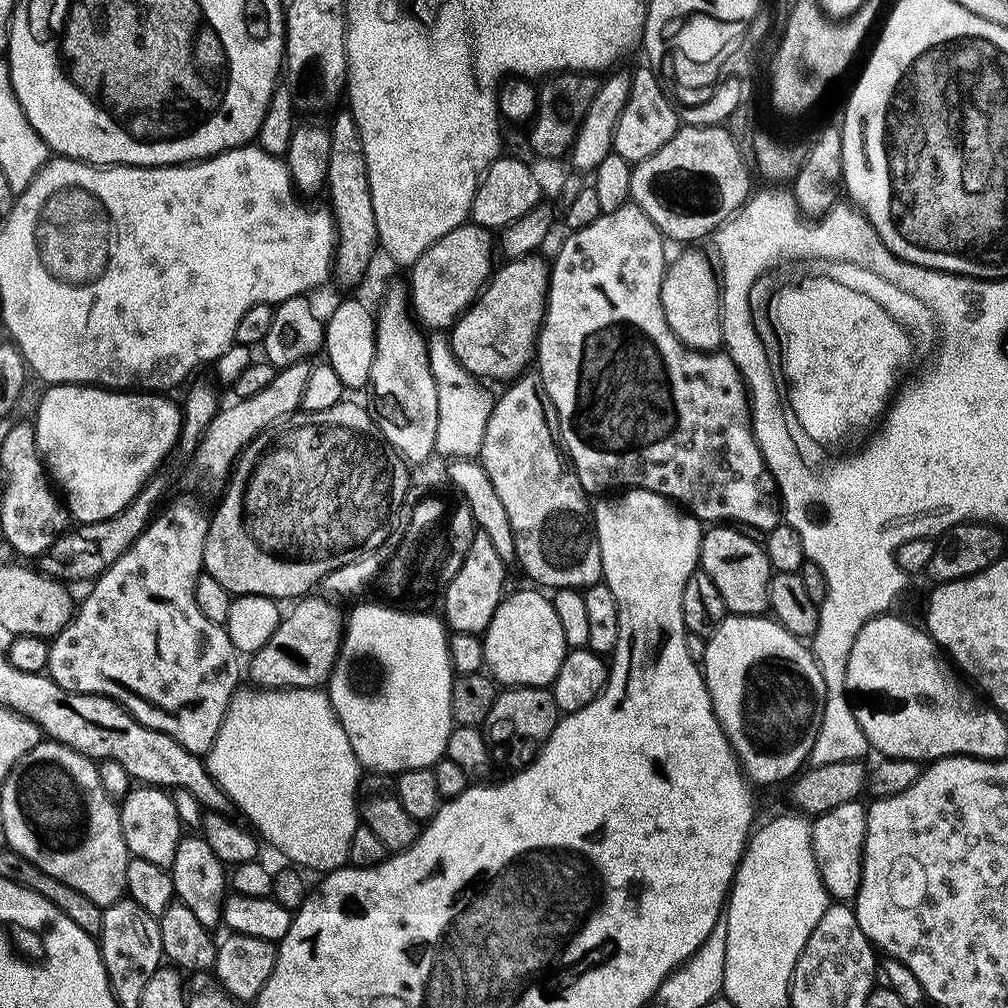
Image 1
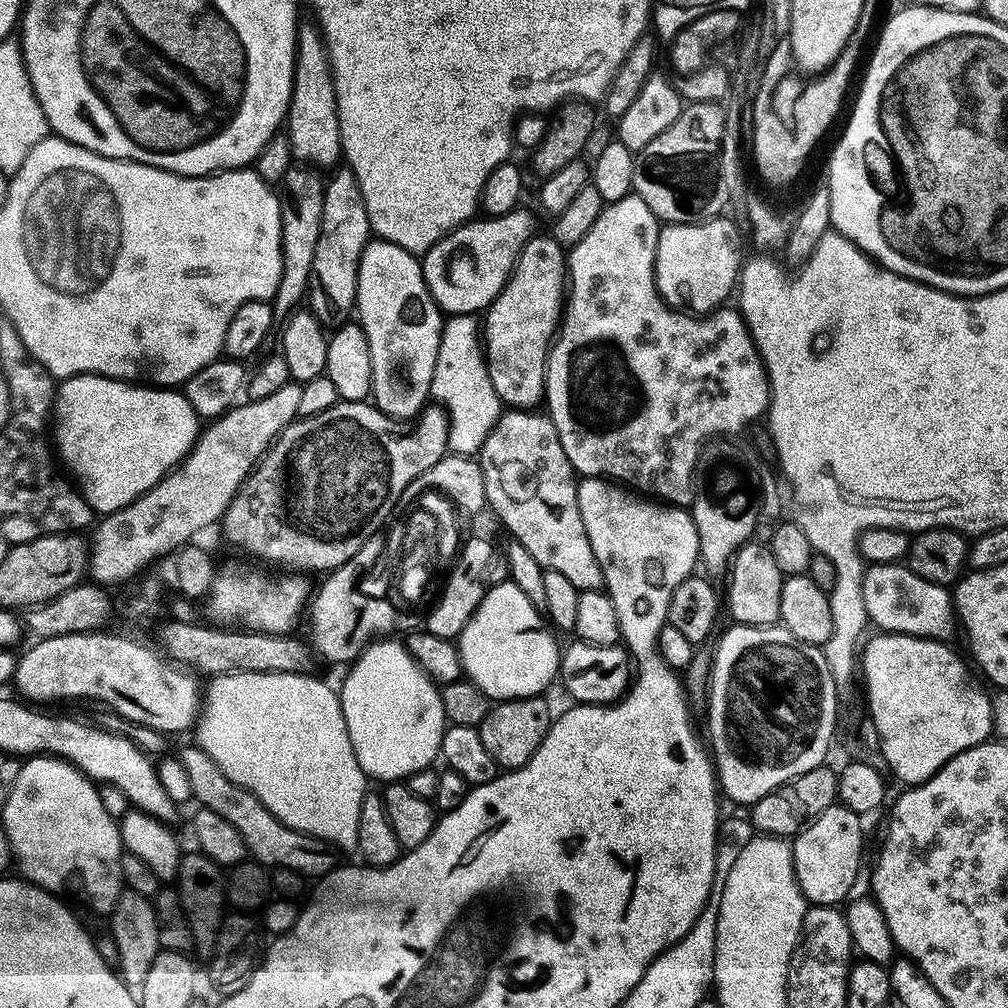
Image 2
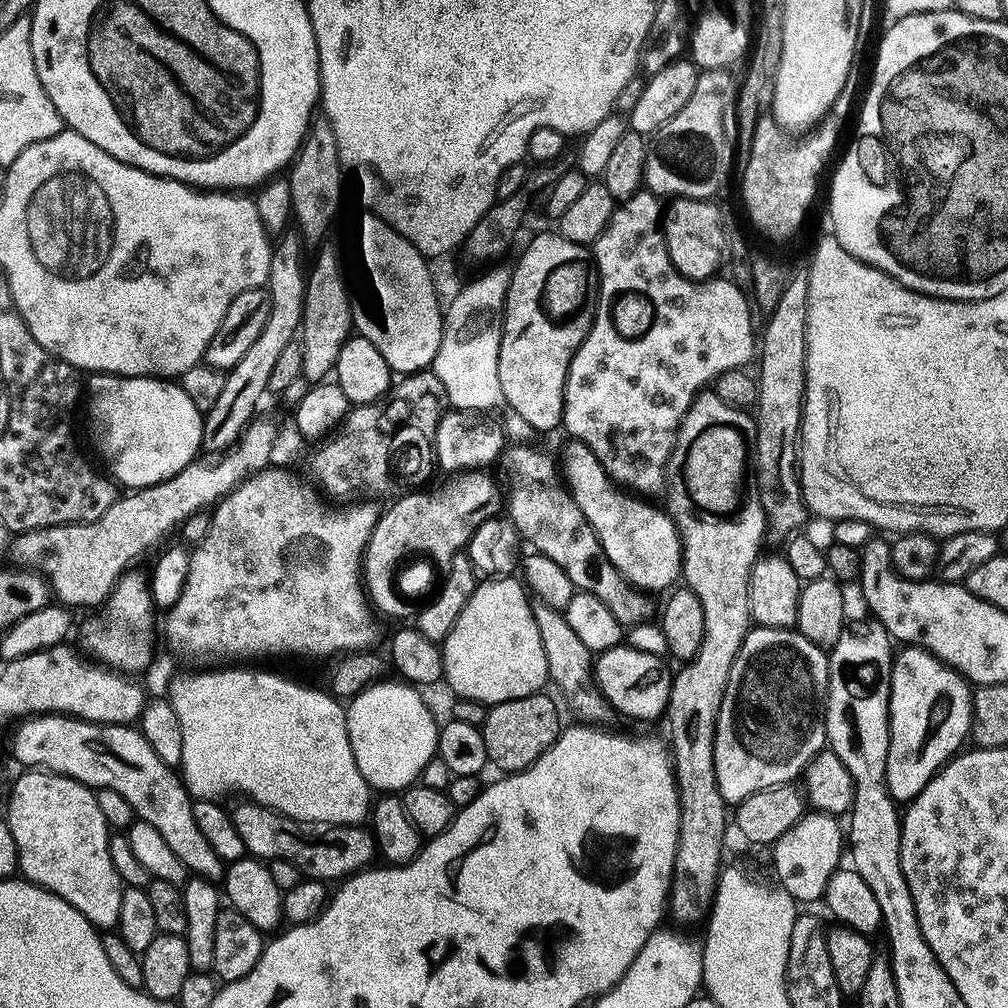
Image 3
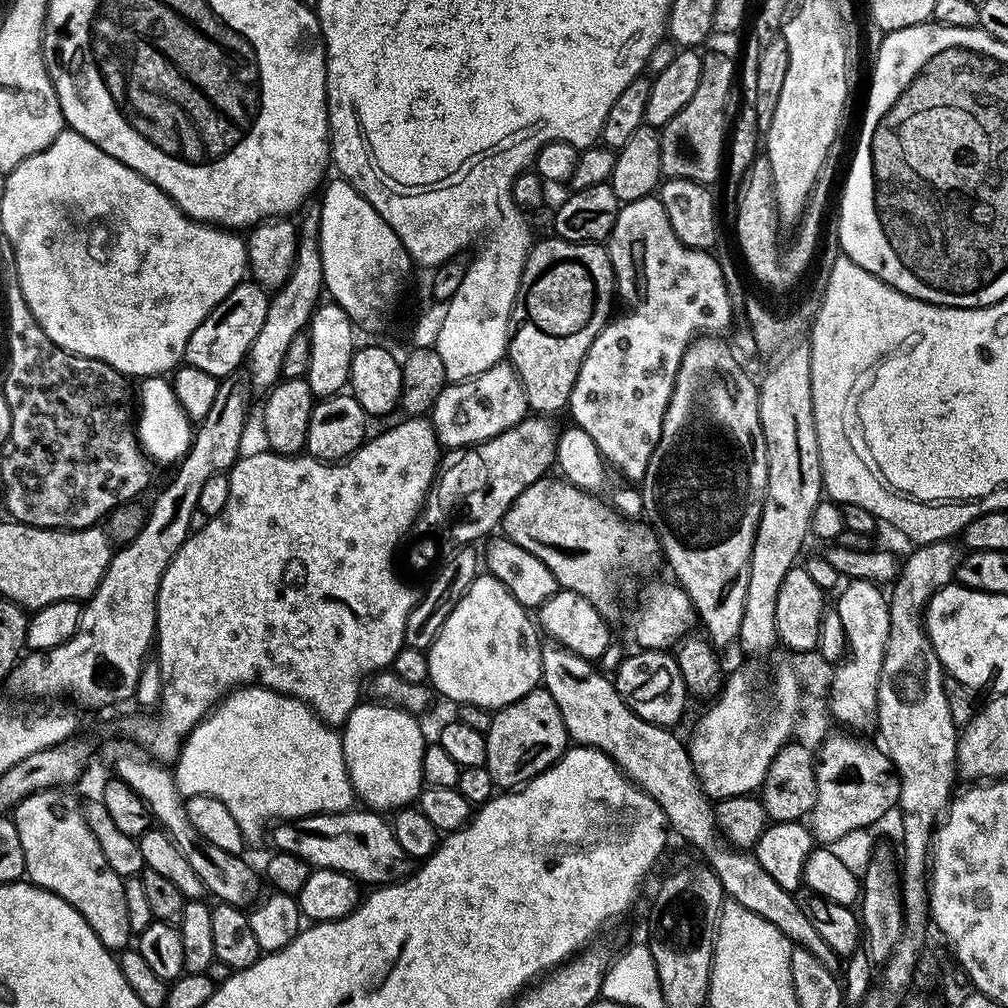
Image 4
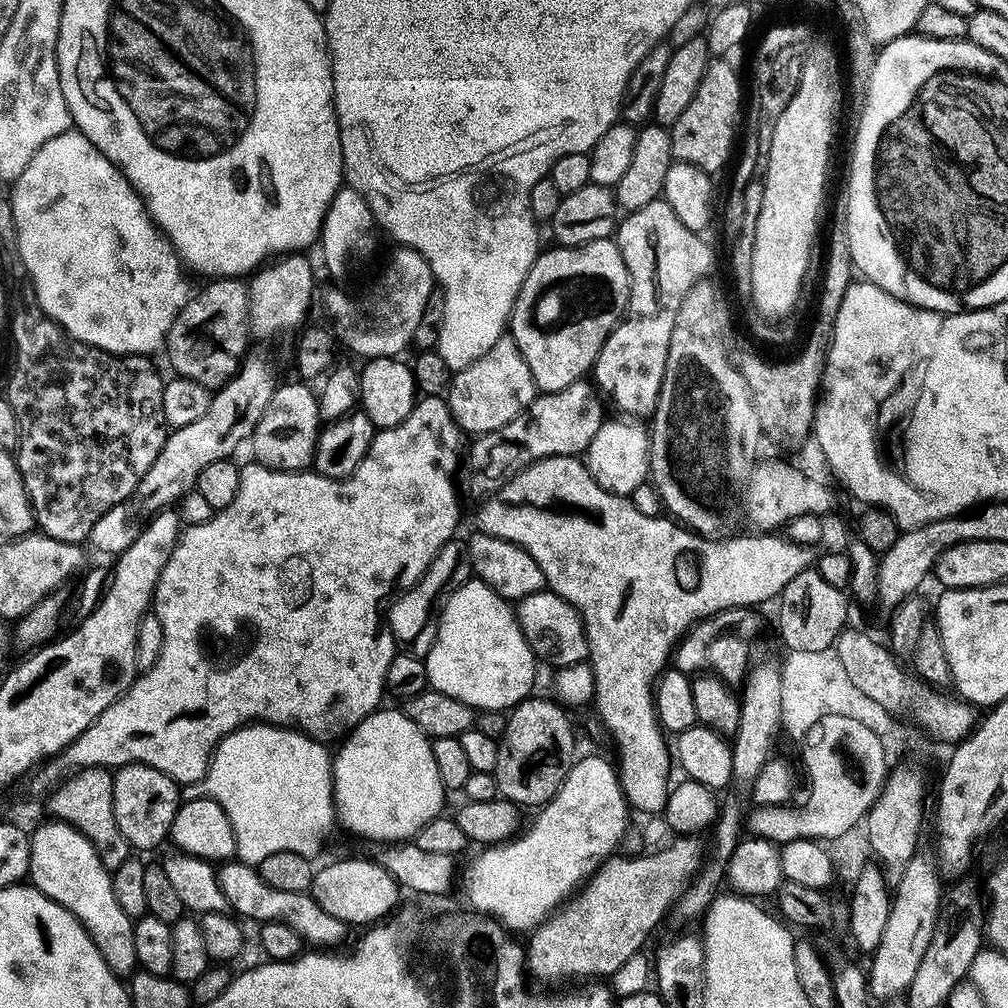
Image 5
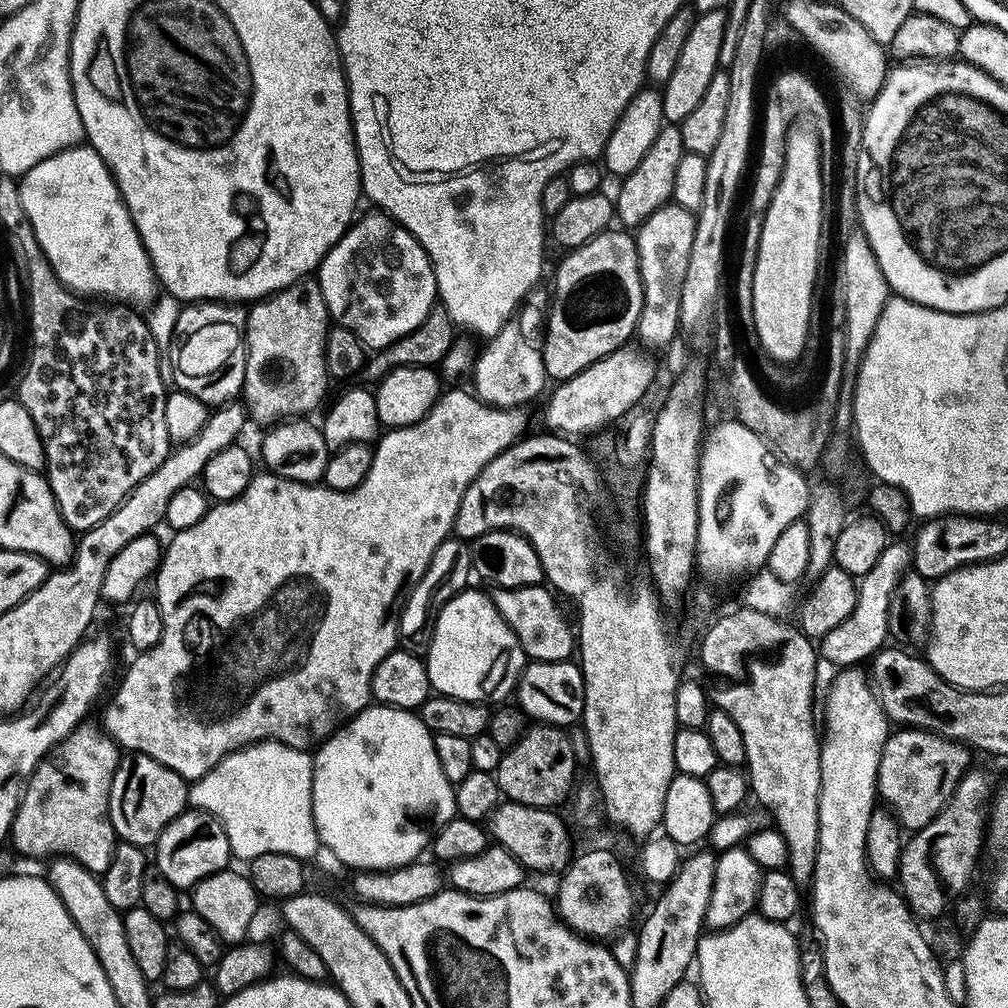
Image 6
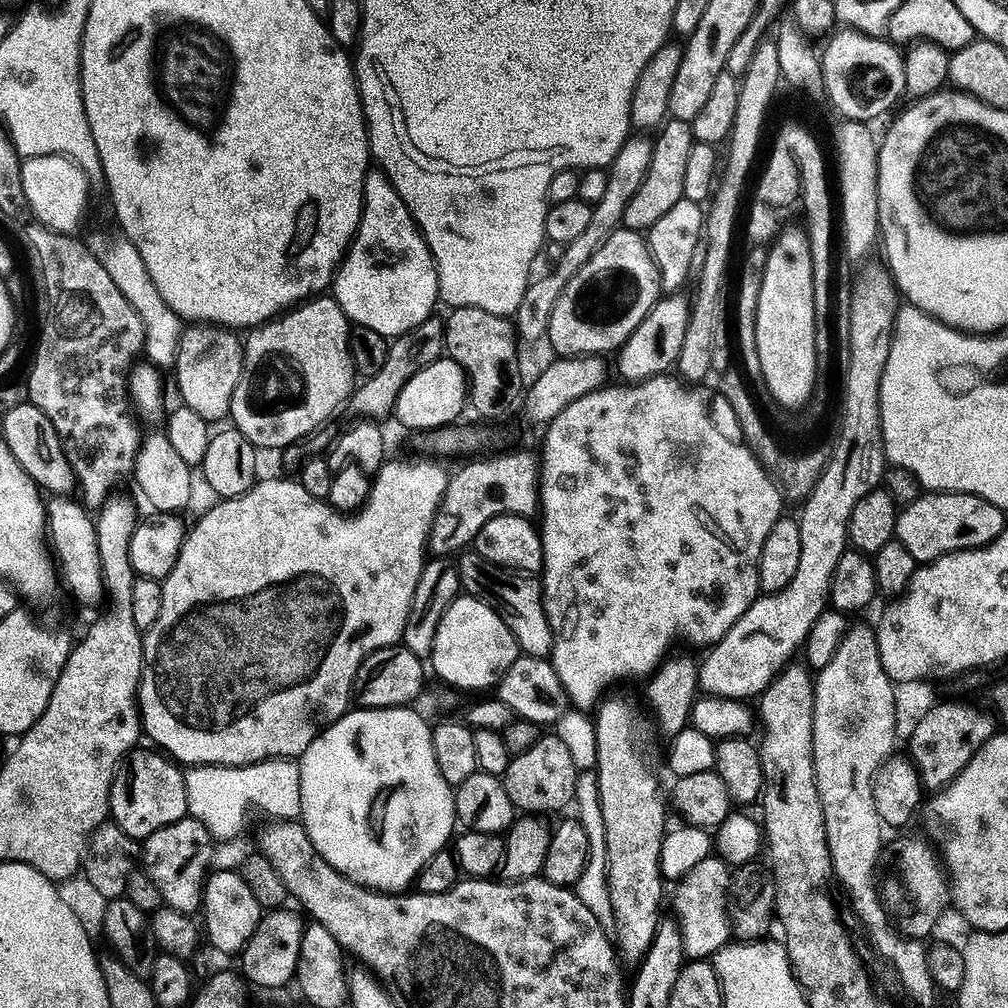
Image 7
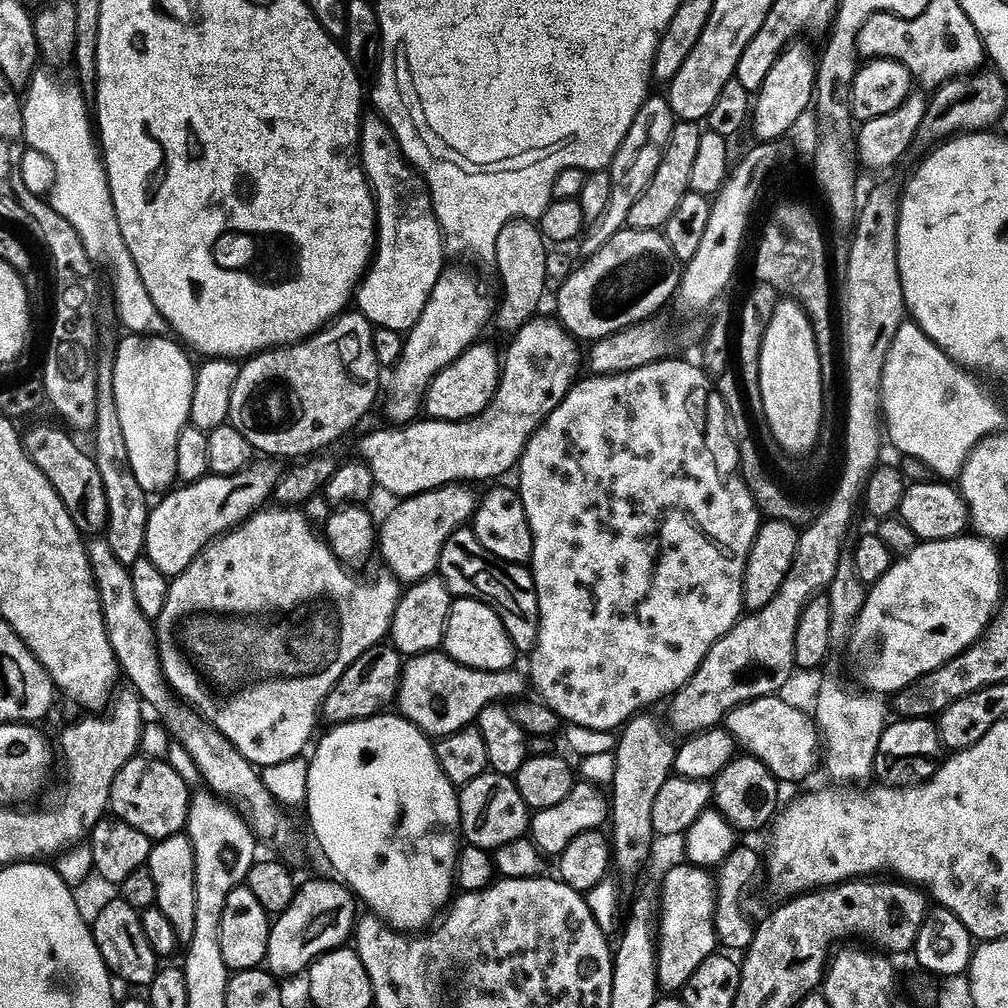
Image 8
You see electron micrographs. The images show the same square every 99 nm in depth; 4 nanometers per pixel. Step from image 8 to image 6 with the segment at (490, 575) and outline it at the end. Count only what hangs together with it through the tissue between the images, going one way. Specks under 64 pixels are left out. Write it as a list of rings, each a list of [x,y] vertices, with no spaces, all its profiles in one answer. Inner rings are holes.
[[[547,587],[519,588],[518,590],[498,588],[491,593],[491,597],[497,610],[502,614],[502,618],[506,618],[510,630],[514,630],[529,661],[569,662],[577,655],[577,633],[574,631],[573,625],[571,628],[564,621],[564,616],[560,613],[559,602],[561,603],[561,601]]]

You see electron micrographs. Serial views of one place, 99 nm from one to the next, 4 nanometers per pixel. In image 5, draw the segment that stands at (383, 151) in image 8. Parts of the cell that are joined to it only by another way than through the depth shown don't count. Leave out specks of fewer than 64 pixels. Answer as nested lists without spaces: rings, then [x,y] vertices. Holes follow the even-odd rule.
[[[403,246],[395,250],[388,265],[381,270],[376,285],[365,296],[355,300],[340,288],[328,296],[328,316],[336,323],[339,343],[343,347],[345,344],[354,355],[364,356],[365,361],[391,360],[413,347],[415,331],[422,326],[431,292],[438,287],[430,262],[426,262],[420,252]]]

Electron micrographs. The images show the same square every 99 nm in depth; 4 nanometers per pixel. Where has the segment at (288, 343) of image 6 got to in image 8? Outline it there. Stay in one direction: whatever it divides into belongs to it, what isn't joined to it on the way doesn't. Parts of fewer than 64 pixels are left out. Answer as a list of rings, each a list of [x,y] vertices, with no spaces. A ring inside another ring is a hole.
[[[348,310],[345,311],[344,315],[336,317],[327,328],[321,328],[319,332],[309,336],[307,340],[300,340],[296,344],[286,344],[282,348],[270,348],[266,352],[257,352],[256,355],[247,357],[240,364],[238,382],[234,382],[234,395],[230,400],[229,423],[243,434],[246,440],[250,442],[253,451],[259,455],[262,453],[278,458],[290,458],[289,460],[306,458],[329,449],[326,447],[354,429],[367,416],[380,392],[380,375],[382,375],[382,369],[378,362],[378,356],[374,354],[374,326],[360,311]]]

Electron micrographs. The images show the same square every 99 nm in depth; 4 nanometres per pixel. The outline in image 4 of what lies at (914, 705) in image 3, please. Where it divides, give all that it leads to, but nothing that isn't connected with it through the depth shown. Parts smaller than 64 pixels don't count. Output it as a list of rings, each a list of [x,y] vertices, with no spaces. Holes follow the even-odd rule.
[[[835,734],[820,748],[816,768],[819,798],[810,815],[810,831],[819,845],[833,846],[850,832],[871,829],[899,807],[903,786],[899,772],[878,750]]]

